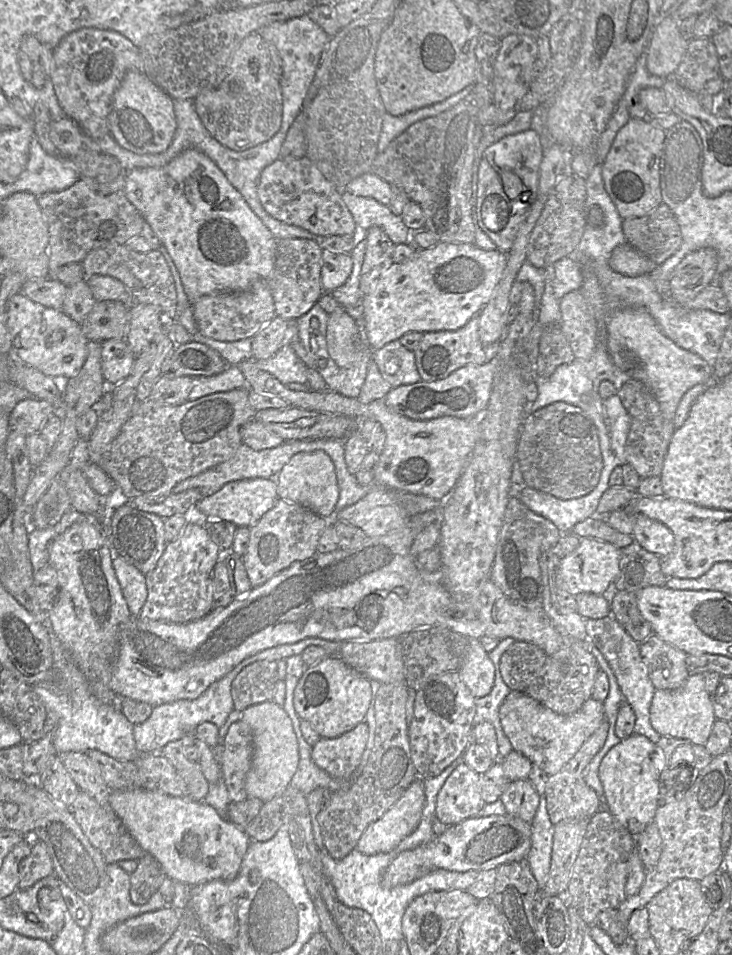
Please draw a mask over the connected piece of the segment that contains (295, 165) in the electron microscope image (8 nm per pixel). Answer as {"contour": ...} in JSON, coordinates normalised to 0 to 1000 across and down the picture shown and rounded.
{"contour":[[[418,164],[400,168],[380,165],[362,175],[352,190],[351,204],[370,227],[417,240],[433,248],[493,244],[466,207],[464,199]]]}

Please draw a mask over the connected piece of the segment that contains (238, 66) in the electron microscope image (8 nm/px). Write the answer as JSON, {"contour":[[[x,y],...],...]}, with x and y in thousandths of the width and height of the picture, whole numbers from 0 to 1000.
{"contour":[[[352,35],[335,39],[320,53],[307,72],[307,81],[296,91],[276,94],[264,105],[266,116],[286,140],[305,153],[333,158],[370,146],[381,136],[385,126],[383,84],[372,74],[366,44]]]}

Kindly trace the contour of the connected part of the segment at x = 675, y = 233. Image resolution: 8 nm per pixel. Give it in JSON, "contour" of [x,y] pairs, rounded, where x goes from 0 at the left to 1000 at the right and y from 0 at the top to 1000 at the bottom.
{"contour":[[[907,213],[885,225],[850,229],[848,238],[855,253],[896,277],[918,268],[932,254],[929,237]]]}

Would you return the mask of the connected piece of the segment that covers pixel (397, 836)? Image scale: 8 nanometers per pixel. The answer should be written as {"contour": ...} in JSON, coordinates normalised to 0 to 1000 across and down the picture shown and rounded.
{"contour":[[[570,814],[546,837],[492,876],[486,889],[497,895],[536,891],[571,866],[581,845],[579,818]]]}

